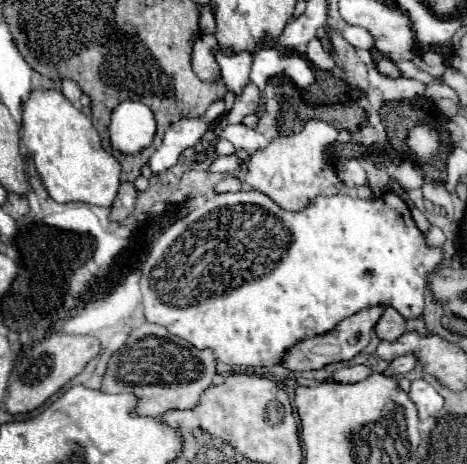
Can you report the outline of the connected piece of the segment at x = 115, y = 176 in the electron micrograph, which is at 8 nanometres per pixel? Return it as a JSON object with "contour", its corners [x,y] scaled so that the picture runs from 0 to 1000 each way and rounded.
{"contour":[[[124,194],[69,198],[47,228],[47,306],[56,310],[60,332],[69,336],[103,418],[120,435],[184,435],[184,440],[223,444],[223,448],[240,444],[257,401],[257,349],[218,319],[218,297],[206,284],[193,250],[171,237],[171,224],[146,220],[137,203]]]}

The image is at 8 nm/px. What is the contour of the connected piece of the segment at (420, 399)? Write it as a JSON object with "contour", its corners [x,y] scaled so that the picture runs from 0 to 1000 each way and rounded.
{"contour":[[[887,819],[882,823],[882,841],[878,841],[878,858],[895,879],[899,905],[912,905],[921,897],[929,897],[946,875],[951,875],[951,858],[929,841],[929,832],[912,819]]]}

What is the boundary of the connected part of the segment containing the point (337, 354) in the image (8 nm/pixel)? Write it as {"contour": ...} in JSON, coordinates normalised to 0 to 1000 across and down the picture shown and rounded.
{"contour":[[[814,655],[814,659],[805,659],[805,664],[779,664],[779,668],[771,668],[767,677],[745,681],[741,690],[732,690],[715,711],[638,737],[638,741],[612,763],[608,789],[621,793],[621,797],[681,797],[681,793],[690,793],[690,789],[698,789],[698,784],[711,784],[711,780],[754,776],[762,763],[771,763],[771,759],[792,741],[797,711],[801,711],[805,694],[814,690],[822,664],[827,664],[822,655]]]}

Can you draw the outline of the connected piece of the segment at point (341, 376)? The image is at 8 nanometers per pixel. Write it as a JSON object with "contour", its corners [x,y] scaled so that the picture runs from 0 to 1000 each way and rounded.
{"contour":[[[758,784],[758,789],[741,789],[741,793],[728,793],[728,797],[715,797],[711,802],[711,819],[737,823],[737,828],[762,828],[762,823],[784,819],[792,806],[797,806],[797,797],[788,789]]]}

